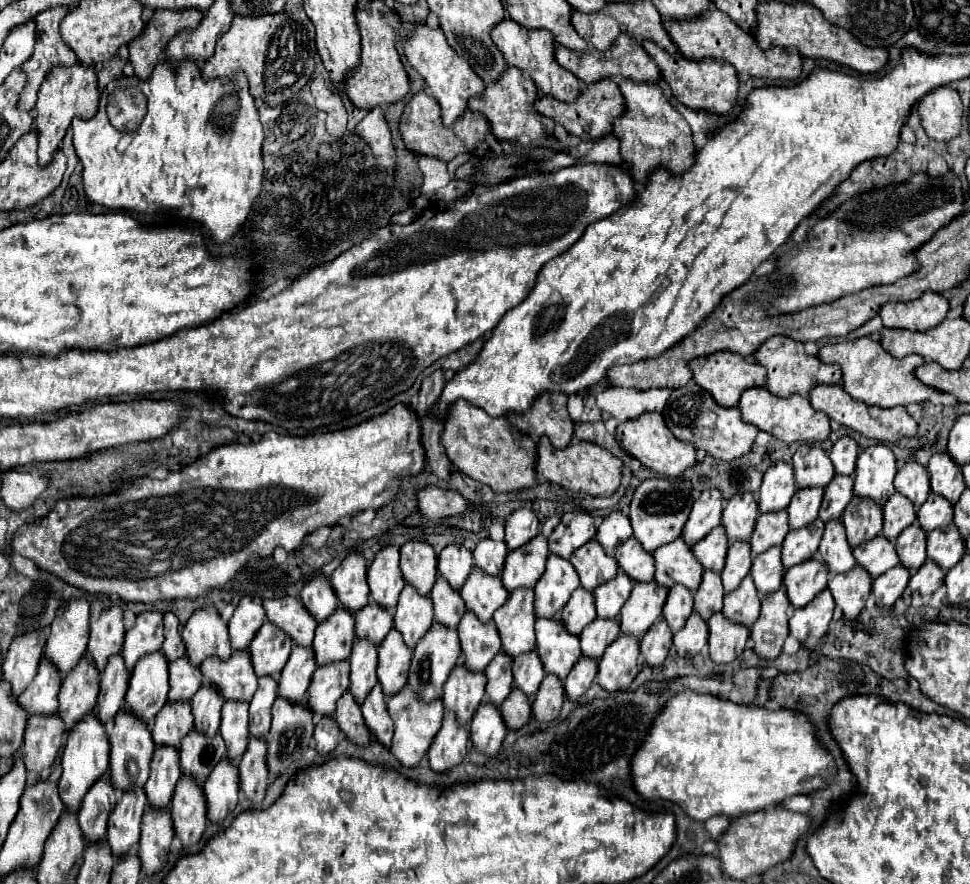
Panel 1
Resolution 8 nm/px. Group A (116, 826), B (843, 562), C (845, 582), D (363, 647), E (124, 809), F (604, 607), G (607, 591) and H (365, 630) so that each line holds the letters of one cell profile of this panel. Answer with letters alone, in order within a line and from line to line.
A E
B
C
D
F G
H

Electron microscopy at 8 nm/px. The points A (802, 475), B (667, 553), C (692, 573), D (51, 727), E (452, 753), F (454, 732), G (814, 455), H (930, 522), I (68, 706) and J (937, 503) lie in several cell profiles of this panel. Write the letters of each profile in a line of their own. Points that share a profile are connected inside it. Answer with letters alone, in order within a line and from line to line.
A G
B C
D
E F
H J
I

